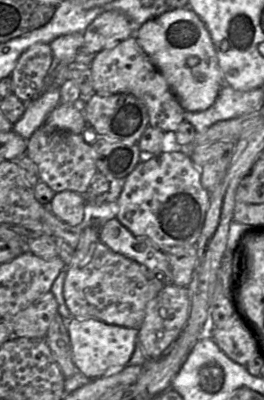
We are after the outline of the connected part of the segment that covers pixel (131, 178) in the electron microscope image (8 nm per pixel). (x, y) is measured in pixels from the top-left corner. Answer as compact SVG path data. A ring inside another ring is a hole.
M188 150L144 154L141 161L125 178L115 202L115 217L135 236L148 238L162 251L196 245L209 208L210 192L201 183L200 169L193 163Z

